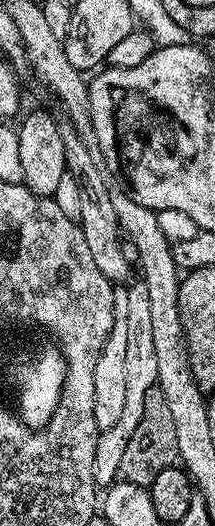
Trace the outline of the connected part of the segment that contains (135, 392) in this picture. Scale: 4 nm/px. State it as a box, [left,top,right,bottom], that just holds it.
[94,282,158,490]

